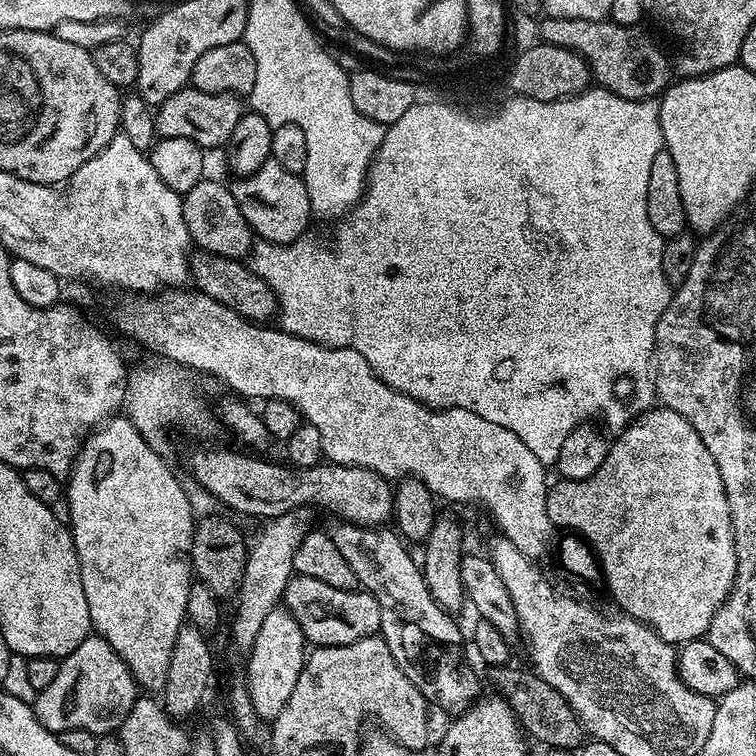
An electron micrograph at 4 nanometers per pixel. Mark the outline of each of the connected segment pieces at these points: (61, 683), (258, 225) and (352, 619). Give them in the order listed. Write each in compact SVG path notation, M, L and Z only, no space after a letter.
M92 634L78 650L60 660L57 677L46 690L36 693L34 711L48 732L90 730L99 738L120 729L137 697L138 685L126 662L122 662L110 642Z
M271 159L252 176L242 176L233 181L230 187L242 218L260 240L269 240L272 244L292 244L307 233L304 231L308 228L308 219L313 219L314 213L310 194L306 194L306 186L297 173L282 170L282 166Z
M293 575L284 591L283 607L302 626L302 634L309 645L325 648L335 644L358 642L367 636L377 635L382 622L382 610L369 592L351 588L338 590L318 582L318 578Z

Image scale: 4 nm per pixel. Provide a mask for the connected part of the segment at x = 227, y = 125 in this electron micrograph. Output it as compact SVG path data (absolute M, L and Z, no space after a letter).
M194 87L183 88L155 109L156 135L160 138L190 138L199 148L211 150L227 145L234 134L234 126L245 114L245 105L240 105L241 97L231 92L210 94Z

